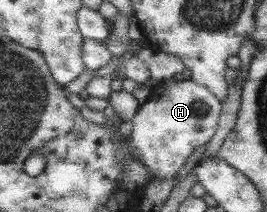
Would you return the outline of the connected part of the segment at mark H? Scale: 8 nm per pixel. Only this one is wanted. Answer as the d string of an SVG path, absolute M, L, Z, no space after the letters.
M169 78L152 86L150 96L129 123L129 135L154 177L175 177L187 157L199 145L212 140L219 127L223 106L209 87L192 79L174 81Z

